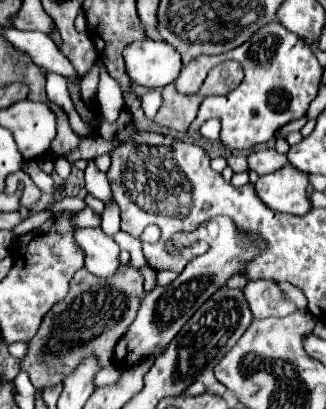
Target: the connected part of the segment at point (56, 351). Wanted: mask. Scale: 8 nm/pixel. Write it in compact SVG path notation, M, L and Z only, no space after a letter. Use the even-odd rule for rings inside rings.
M125 266L119 276L111 280L99 280L81 268L69 286L69 294L51 308L43 318L37 334L29 342L29 350L21 360L21 370L31 378L31 384L43 392L45 388L65 382L65 378L81 364L81 360L95 356L99 366L105 368L111 364L111 352L135 320L139 302L143 298L143 276L139 270Z

